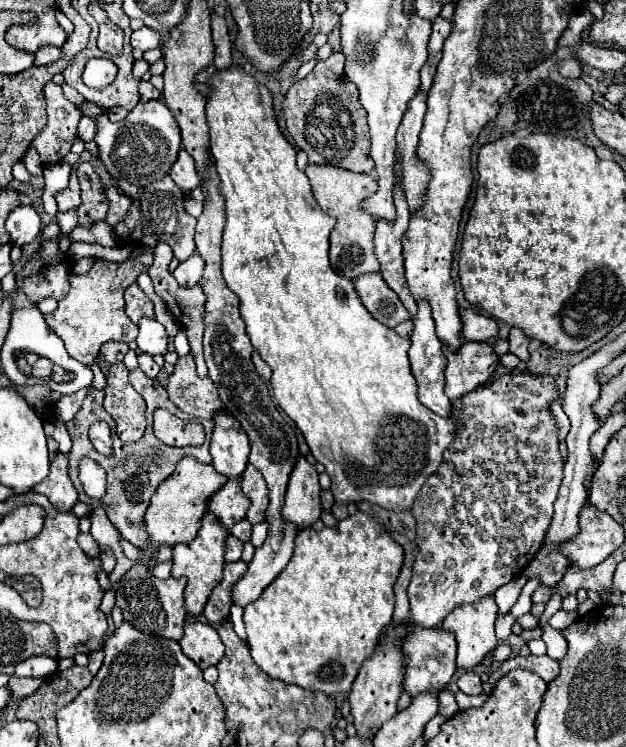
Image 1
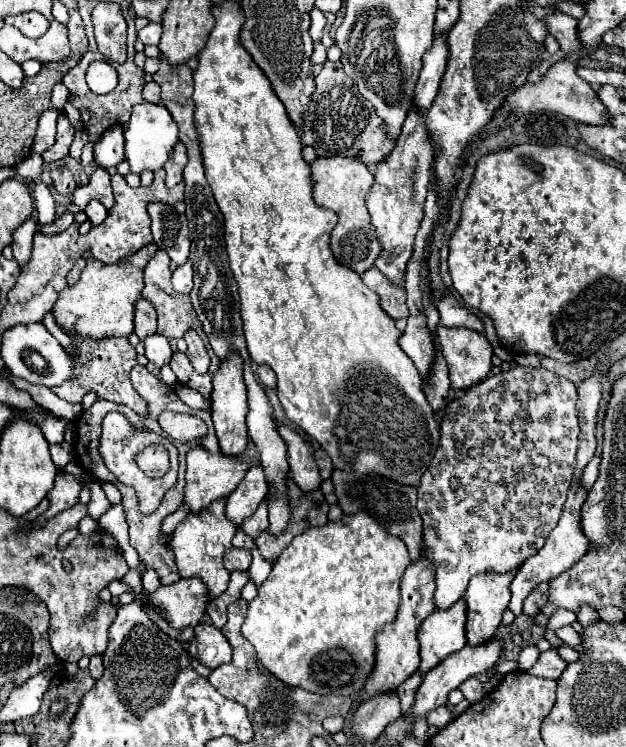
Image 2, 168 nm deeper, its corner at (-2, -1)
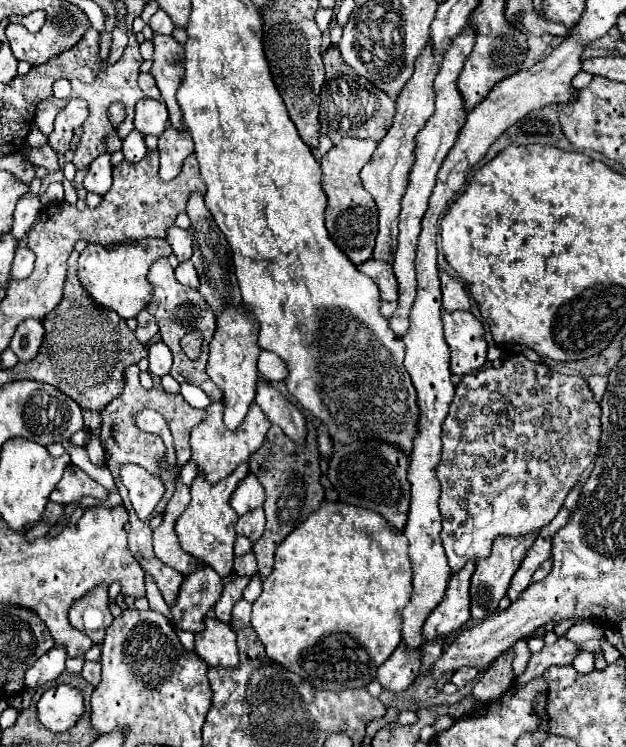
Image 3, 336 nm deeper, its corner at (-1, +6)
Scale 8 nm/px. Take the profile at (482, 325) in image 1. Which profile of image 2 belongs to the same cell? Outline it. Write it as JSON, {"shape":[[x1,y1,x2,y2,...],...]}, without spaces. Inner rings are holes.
{"shape":[[444,294,438,304,436,304,438,312,440,312,440,322,448,328,470,328,476,332,484,332,484,324,482,320,472,314,470,310,466,310,452,294]]}

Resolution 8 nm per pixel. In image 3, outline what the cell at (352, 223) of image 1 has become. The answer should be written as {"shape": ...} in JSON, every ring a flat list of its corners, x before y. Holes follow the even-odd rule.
{"shape":[[345,137,339,145,333,145,321,159,323,169,323,191,329,199,325,225,333,243,355,263,361,265,373,255,375,237,377,237,377,205,373,197,363,189,359,181,359,171,371,159,371,153,377,149,377,143,371,139,353,139]]}

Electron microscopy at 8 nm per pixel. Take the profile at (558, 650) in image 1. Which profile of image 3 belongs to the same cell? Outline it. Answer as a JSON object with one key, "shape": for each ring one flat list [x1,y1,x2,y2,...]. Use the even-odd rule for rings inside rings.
{"shape":[[579,651,575,655,575,661,573,661,573,667,579,671,579,673,589,673,595,665,593,665,593,655,587,653,587,651]]}

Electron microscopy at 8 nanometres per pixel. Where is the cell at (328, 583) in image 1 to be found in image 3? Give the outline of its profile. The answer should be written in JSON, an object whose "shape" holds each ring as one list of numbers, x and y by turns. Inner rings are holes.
{"shape":[[323,501,323,505,315,513,311,513,311,517,307,517,307,521,303,521,299,527,295,527,285,537,285,541,277,547,273,571,263,581,263,591,257,597,257,601,253,603,251,627,259,635,261,643,265,645,267,655,273,661,277,661,285,669,301,675,313,687,317,687,317,689,331,689,331,691,357,689,357,687,367,687,367,683,371,683,375,679,375,673,377,673,379,665,385,663,385,659,401,643,399,609,403,609,403,605,407,605,409,597,411,597,411,563,409,563,409,555,407,555,407,537,405,537,405,533,397,531,397,529,391,529,391,525,387,521,383,521,383,517,379,517,379,513,373,513,369,509,345,505,345,503,339,503,339,501,337,503]]}

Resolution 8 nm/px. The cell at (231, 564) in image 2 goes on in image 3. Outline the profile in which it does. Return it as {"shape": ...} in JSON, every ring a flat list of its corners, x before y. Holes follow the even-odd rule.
{"shape":[[245,553,241,557,235,557,235,565,233,565,235,573,237,575,253,575,257,573,257,561,255,561,255,555,253,553]]}

